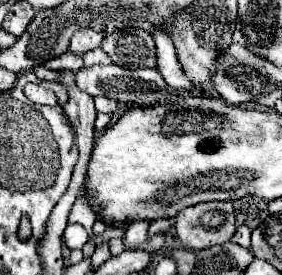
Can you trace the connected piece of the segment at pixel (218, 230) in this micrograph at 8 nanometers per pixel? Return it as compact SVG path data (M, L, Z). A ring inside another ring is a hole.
M202 202L184 208L174 218L174 230L190 250L204 250L228 242L236 232L232 202Z

